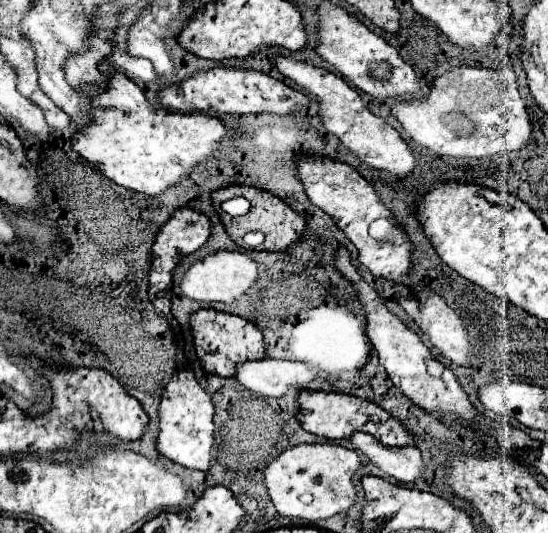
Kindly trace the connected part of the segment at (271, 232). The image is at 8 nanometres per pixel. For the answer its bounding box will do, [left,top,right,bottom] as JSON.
[210,185,304,251]

